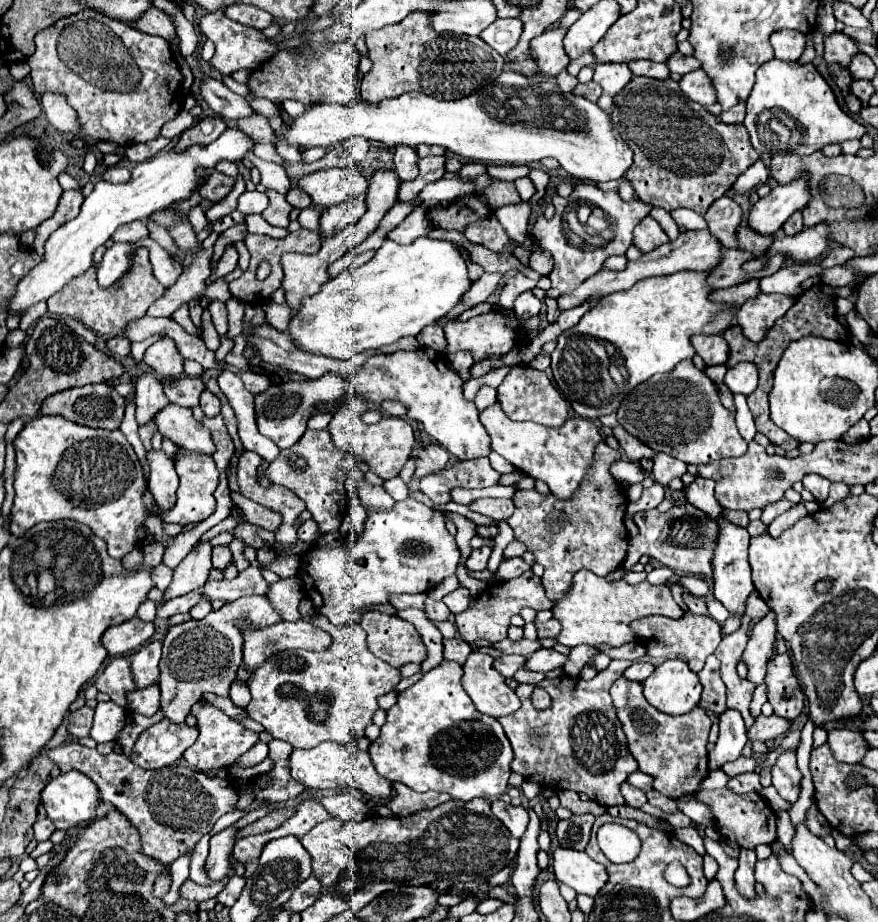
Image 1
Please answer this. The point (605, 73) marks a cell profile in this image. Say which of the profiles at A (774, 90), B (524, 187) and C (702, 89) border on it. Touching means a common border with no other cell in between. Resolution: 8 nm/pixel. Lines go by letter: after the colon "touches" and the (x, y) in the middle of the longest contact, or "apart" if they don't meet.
A: apart
B: apart
C: apart

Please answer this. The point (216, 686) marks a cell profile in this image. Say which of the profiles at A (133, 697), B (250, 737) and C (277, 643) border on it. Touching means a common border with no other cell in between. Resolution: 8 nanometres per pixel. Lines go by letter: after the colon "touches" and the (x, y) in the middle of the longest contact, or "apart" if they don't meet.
A: touches (160, 696)
B: touches (193, 704)
C: touches (251, 623)

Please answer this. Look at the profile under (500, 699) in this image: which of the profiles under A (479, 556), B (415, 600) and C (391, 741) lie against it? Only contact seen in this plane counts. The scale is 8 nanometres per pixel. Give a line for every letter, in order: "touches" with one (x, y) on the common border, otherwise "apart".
A: apart
B: apart
C: touches (471, 698)

